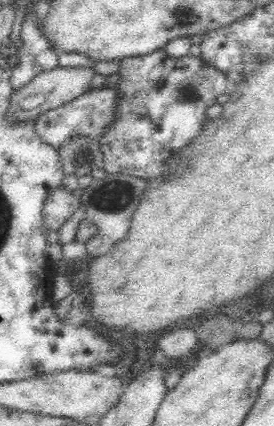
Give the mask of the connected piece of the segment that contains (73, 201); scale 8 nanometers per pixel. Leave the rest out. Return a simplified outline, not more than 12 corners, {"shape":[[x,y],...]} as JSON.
{"shape":[[61,187],[42,207],[45,231],[58,231],[80,205],[78,193]]}

